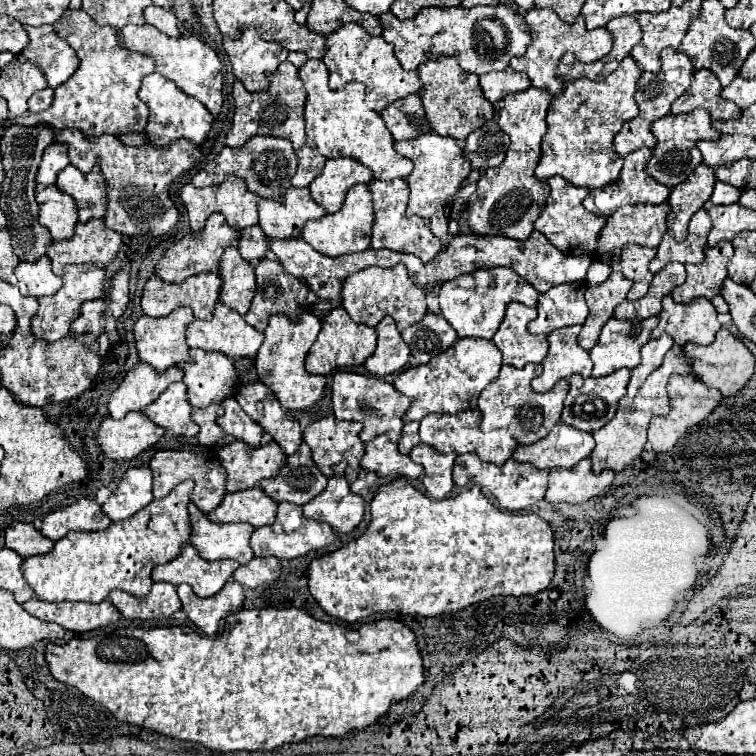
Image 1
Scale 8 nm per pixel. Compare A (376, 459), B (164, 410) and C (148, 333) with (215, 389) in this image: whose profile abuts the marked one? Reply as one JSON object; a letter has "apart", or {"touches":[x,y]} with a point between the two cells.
{"A":"apart","B":{"touches":[186,395]},"C":{"touches":[187,359]}}

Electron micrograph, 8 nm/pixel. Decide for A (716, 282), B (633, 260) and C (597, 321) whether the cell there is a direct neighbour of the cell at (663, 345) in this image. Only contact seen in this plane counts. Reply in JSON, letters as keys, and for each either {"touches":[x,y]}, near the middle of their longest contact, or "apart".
{"A":"apart","B":"apart","C":"apart"}

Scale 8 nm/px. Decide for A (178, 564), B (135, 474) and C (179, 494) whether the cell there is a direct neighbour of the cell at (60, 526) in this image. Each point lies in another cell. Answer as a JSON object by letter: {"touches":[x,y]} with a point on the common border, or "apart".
{"A":"apart","B":{"touches":[105,513]},"C":{"touches":[84,531]}}

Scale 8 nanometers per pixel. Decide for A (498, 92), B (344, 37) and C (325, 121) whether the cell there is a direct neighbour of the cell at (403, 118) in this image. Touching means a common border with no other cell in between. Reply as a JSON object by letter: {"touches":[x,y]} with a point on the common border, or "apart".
{"A":"apart","B":{"touches":[398,99]},"C":{"touches":[386,126]}}

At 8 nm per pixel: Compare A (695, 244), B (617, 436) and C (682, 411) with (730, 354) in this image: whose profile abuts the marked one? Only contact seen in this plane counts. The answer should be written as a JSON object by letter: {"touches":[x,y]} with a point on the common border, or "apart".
{"A":"apart","B":{"touches":[684,359]},"C":{"touches":[708,385]}}

